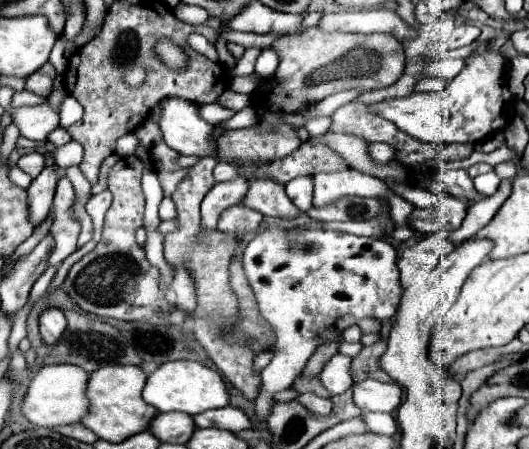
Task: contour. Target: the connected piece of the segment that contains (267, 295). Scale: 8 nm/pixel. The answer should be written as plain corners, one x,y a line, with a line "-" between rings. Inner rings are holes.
267,227
257,233
243,251
243,271
253,289
259,313
275,331
275,347
273,359
261,371
263,389
255,399
255,413
261,421
267,419
269,409
273,407
273,395
293,385
295,377
303,371
309,357
317,351
319,345
337,339
347,327
357,325
361,319
371,317
381,323
387,323
395,317
399,301
401,301
401,281
397,267
397,253
393,245
379,237
357,237
341,231
325,231
325,229
283,229
283,227

